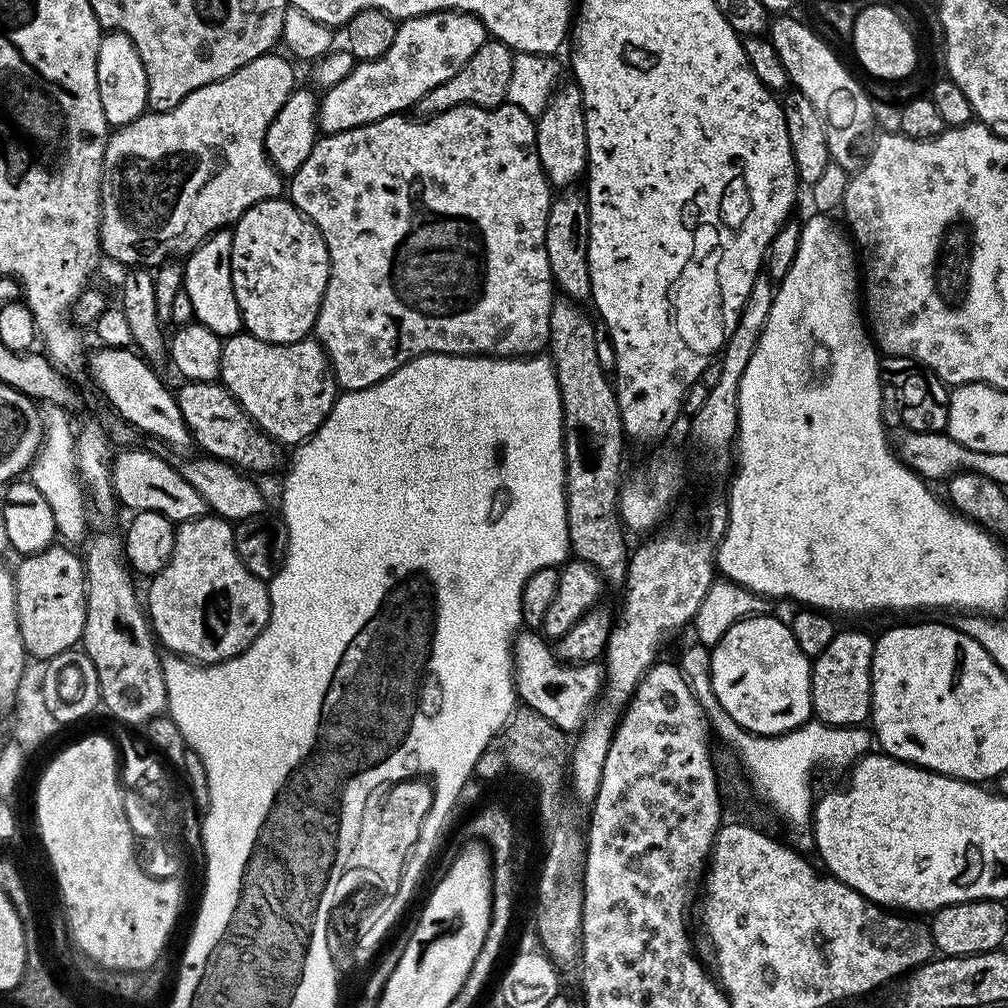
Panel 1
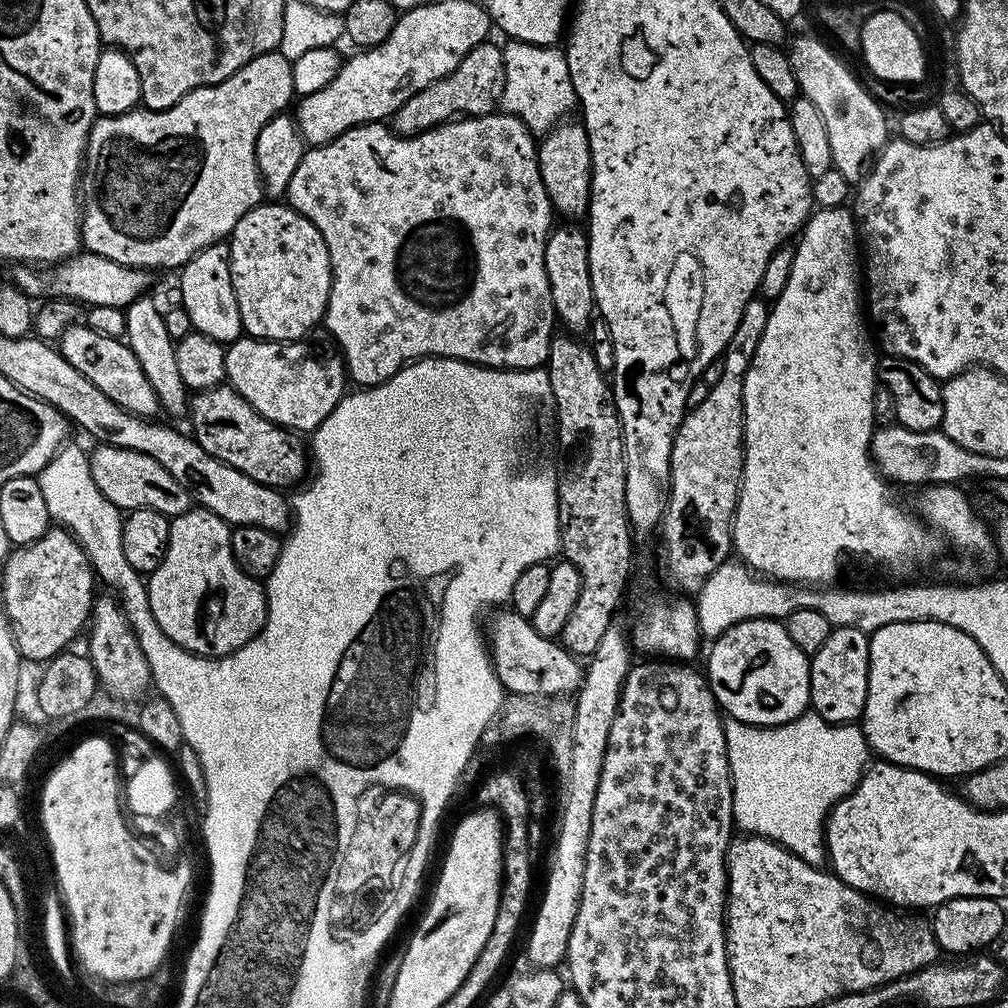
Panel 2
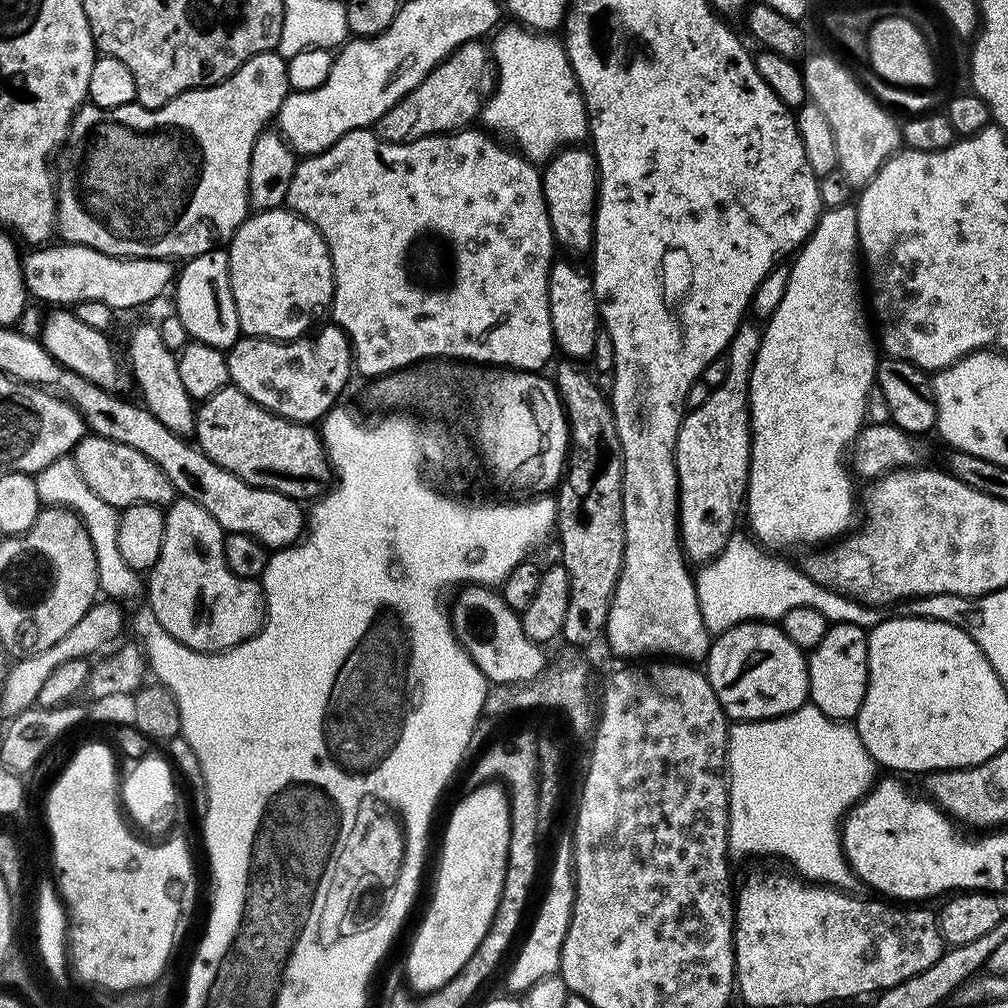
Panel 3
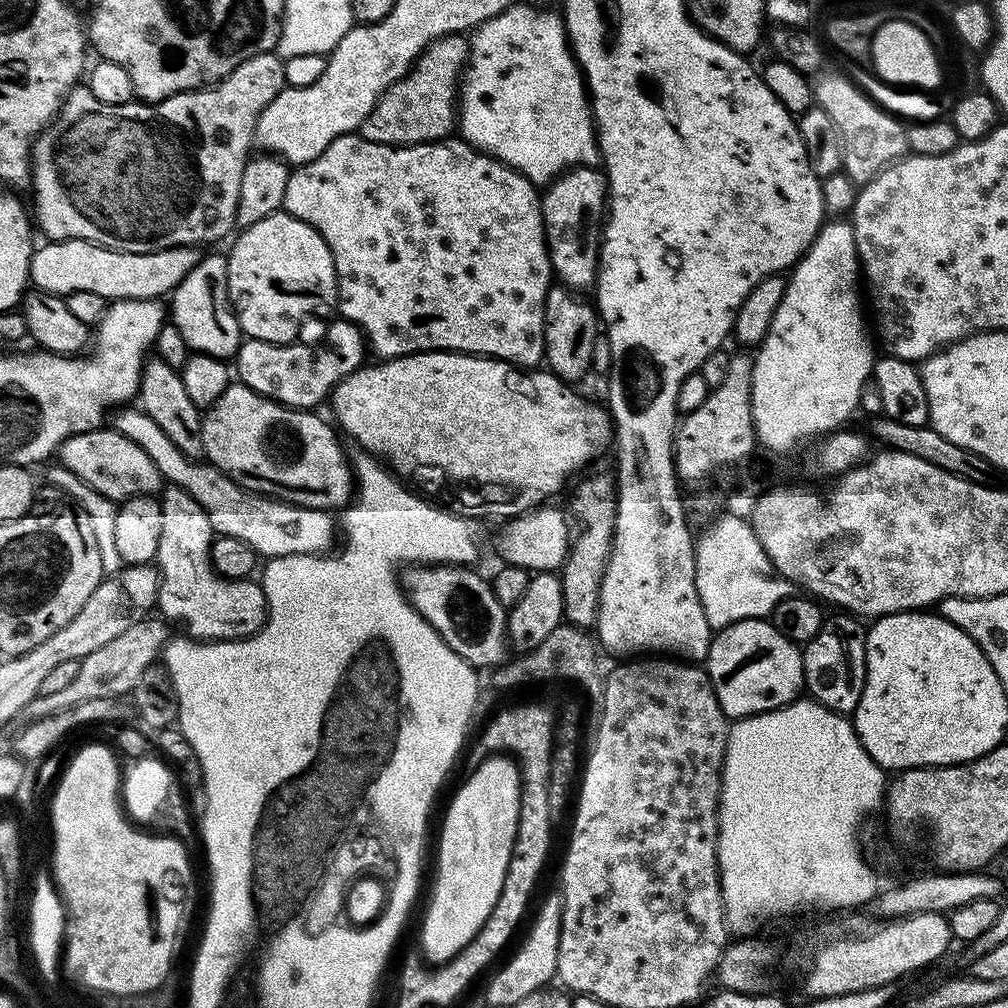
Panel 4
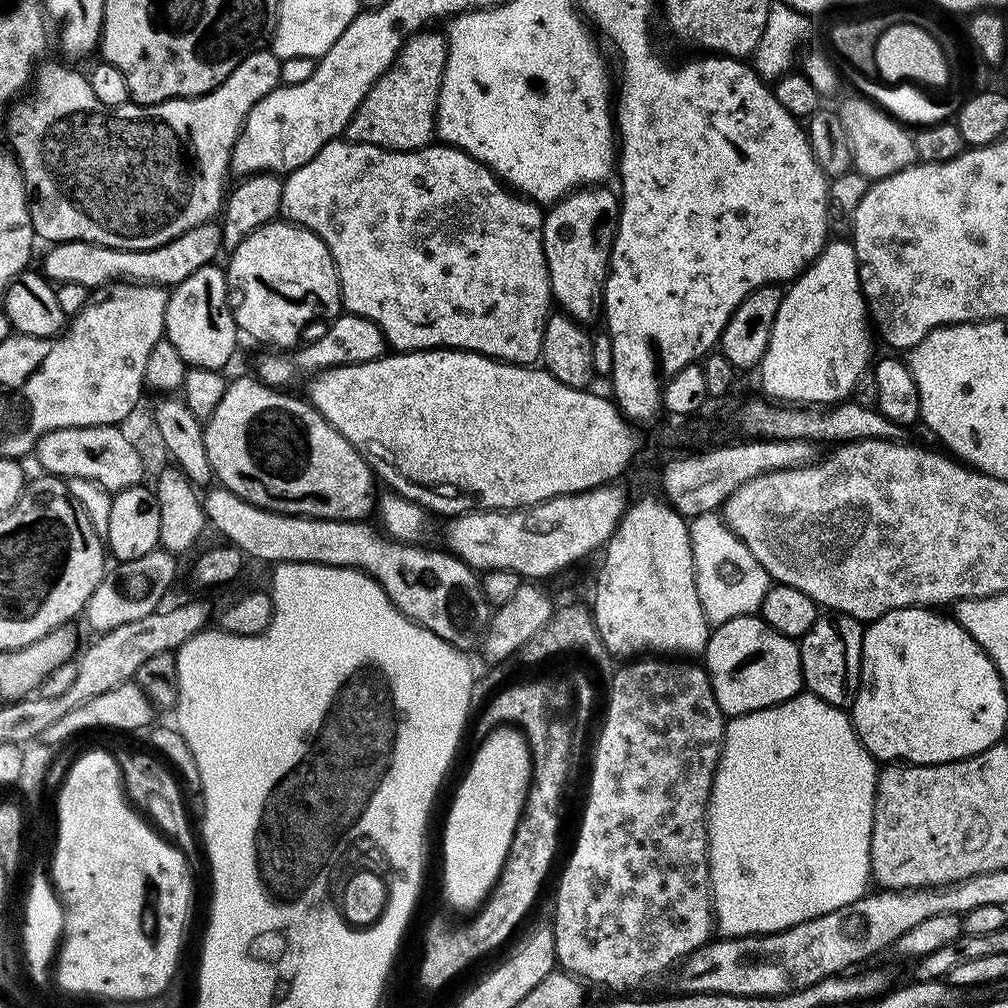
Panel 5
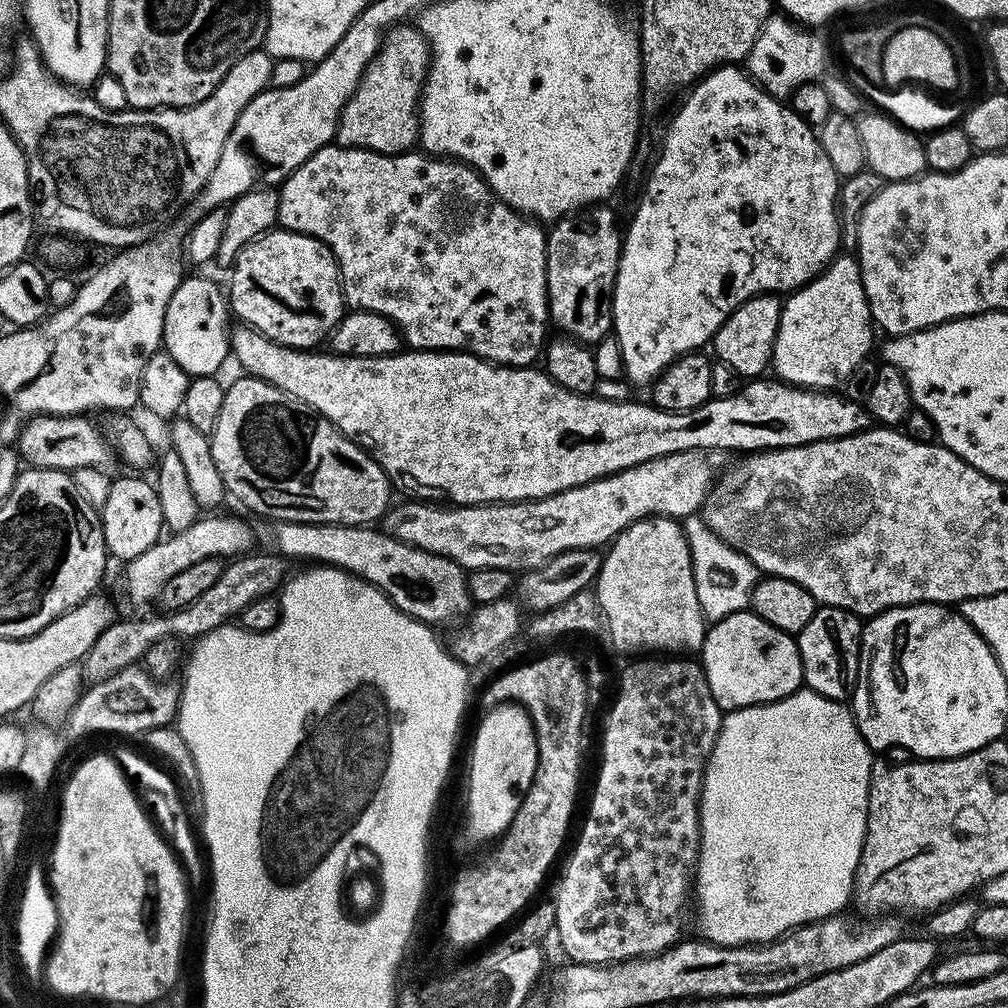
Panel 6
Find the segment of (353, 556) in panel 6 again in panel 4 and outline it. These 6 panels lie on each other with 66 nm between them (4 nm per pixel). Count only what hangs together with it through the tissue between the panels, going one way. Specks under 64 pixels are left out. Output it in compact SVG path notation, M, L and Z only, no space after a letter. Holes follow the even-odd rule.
M121 406L115 409L111 420L111 427L115 431L146 450L150 462L158 466L161 477L171 487L186 490L186 494L190 494L190 498L194 498L194 502L202 506L202 510L210 518L210 526L215 535L239 538L246 542L246 546L255 550L260 558L319 556L327 553L331 549L328 547L335 540L337 543L338 522L332 518L331 511L273 500L271 496L262 496L259 492L250 492L238 486L214 465L197 462L193 457L182 454L182 450L178 450L178 446L174 446L174 442L170 442L170 438L166 438L166 434L159 429L158 422L154 422L154 418L147 416L139 407ZM413 564L403 569L402 587L409 602L422 614L425 622L444 639L446 646L454 650L454 654L458 654L477 670L492 670L504 664L510 656L508 613L502 602L498 602L491 583L472 571L476 570L458 564Z

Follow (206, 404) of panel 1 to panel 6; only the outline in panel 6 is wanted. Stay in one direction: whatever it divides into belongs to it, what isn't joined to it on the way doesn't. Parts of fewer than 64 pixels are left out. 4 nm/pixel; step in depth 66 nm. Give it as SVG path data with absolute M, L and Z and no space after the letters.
M247 374L241 375L241 380L230 383L224 389L222 398L222 414L218 414L218 422L210 434L212 442L212 453L214 462L218 465L218 474L222 474L222 482L227 495L232 496L240 504L245 504L252 512L257 512L260 516L269 516L272 522L287 522L290 524L355 524L357 526L372 526L377 522L383 521L384 513L388 511L393 503L392 492L394 485L384 473L384 467L374 459L368 451L360 448L348 436L341 434L338 429L315 412L306 402L286 394L281 388L275 388L272 384L267 384L264 380L259 380L256 376Z

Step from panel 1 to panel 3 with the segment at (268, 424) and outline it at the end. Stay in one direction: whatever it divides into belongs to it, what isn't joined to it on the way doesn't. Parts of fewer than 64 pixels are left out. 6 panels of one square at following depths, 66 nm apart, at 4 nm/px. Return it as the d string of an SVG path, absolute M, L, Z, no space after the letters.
M325 324L325 328L317 327L311 334L305 334L299 340L261 340L259 336L244 336L237 340L226 352L229 381L256 404L269 408L271 412L276 412L287 420L311 425L323 421L337 407L339 400L336 399L339 398L340 391L347 386L348 379L354 376L352 343L347 334L337 324Z

